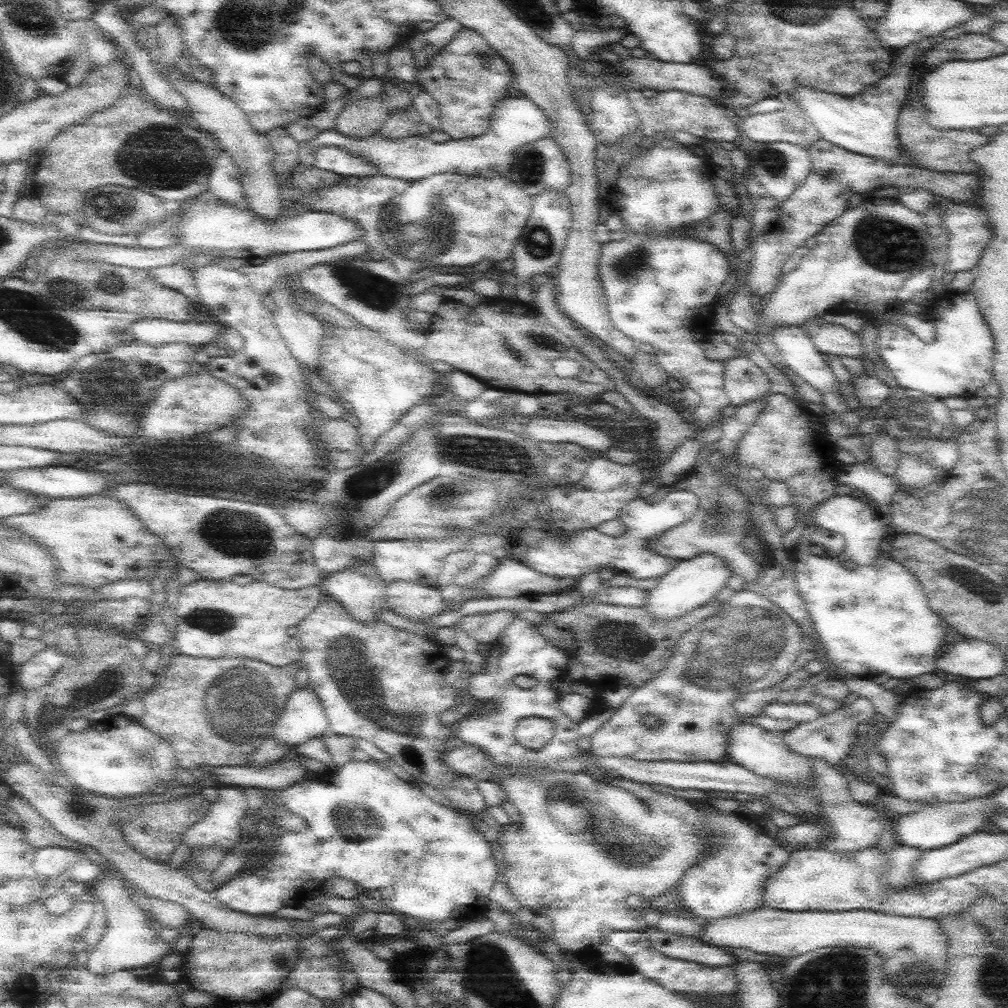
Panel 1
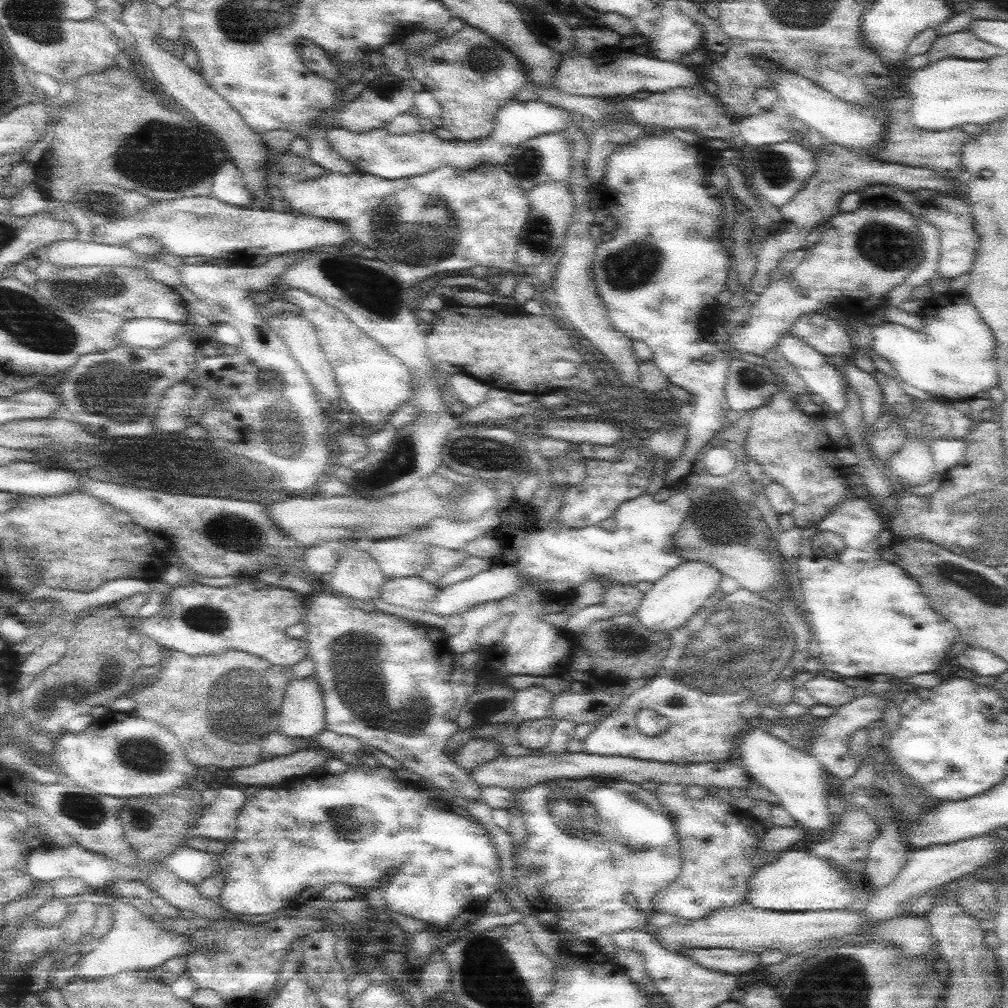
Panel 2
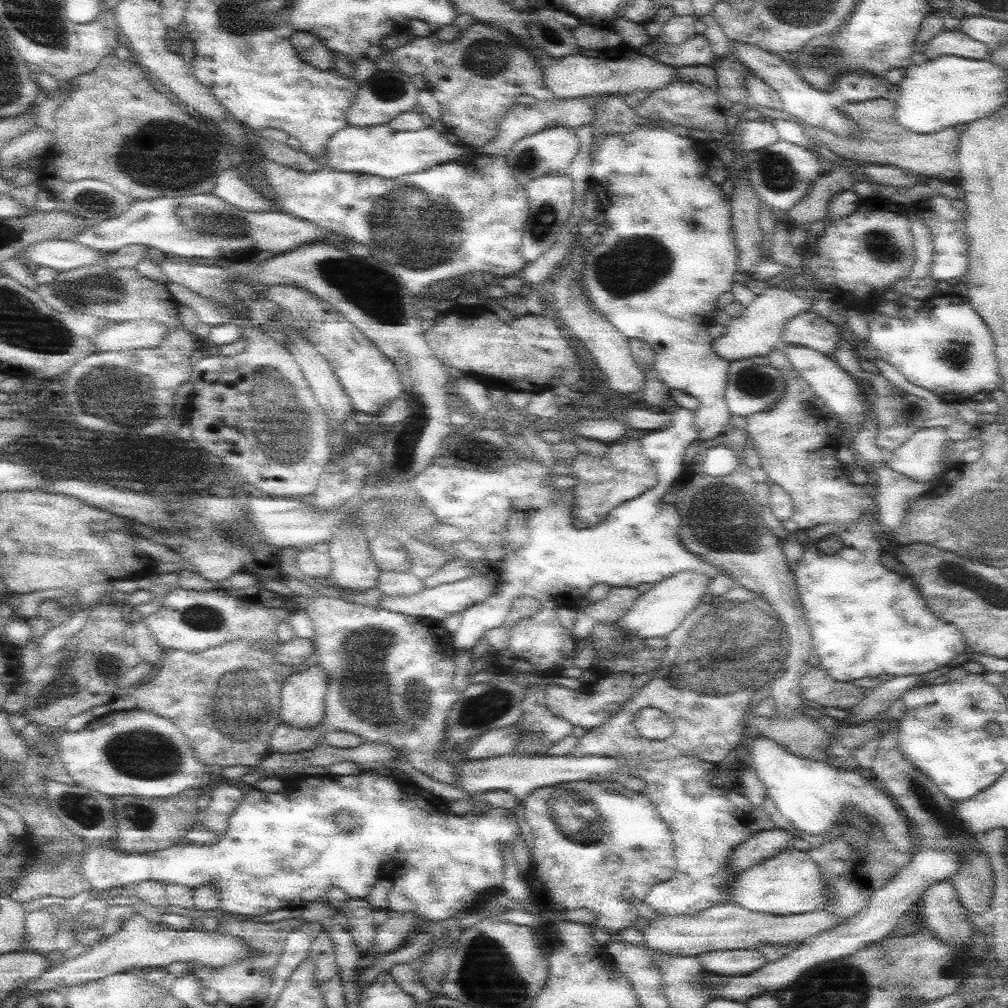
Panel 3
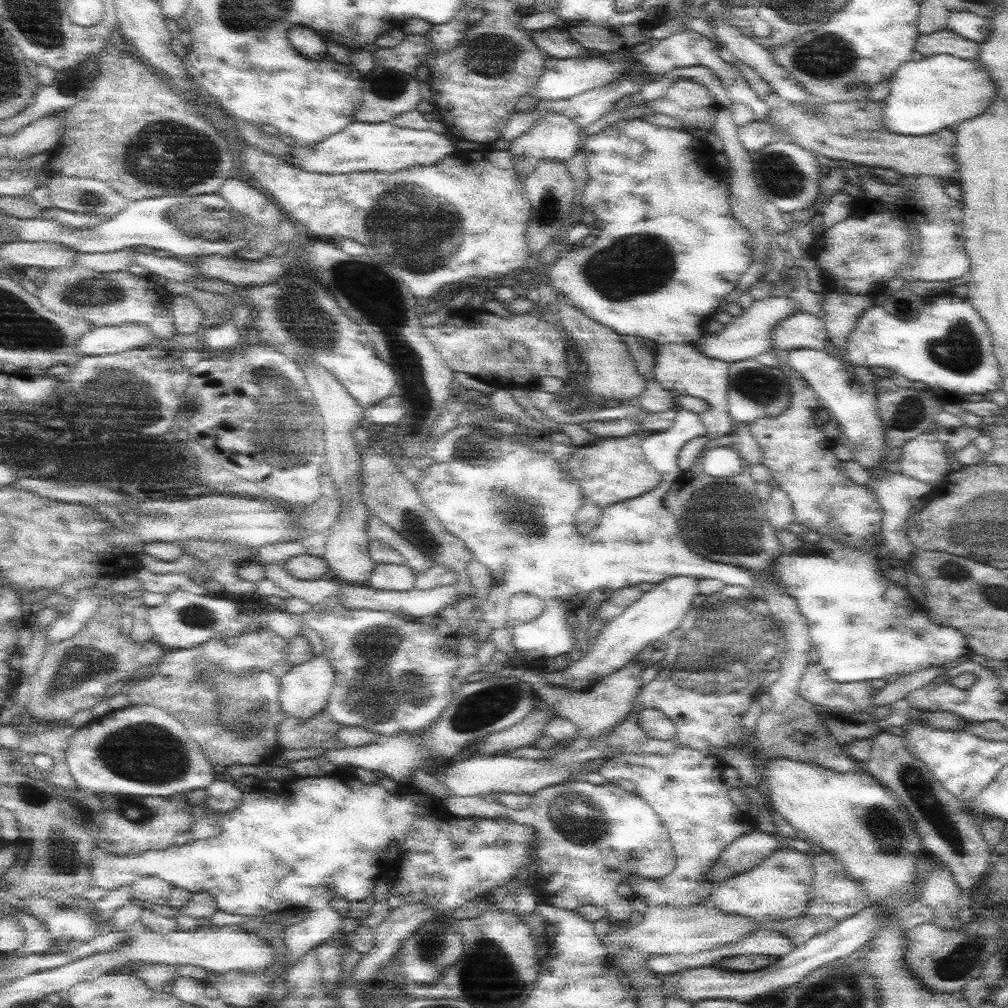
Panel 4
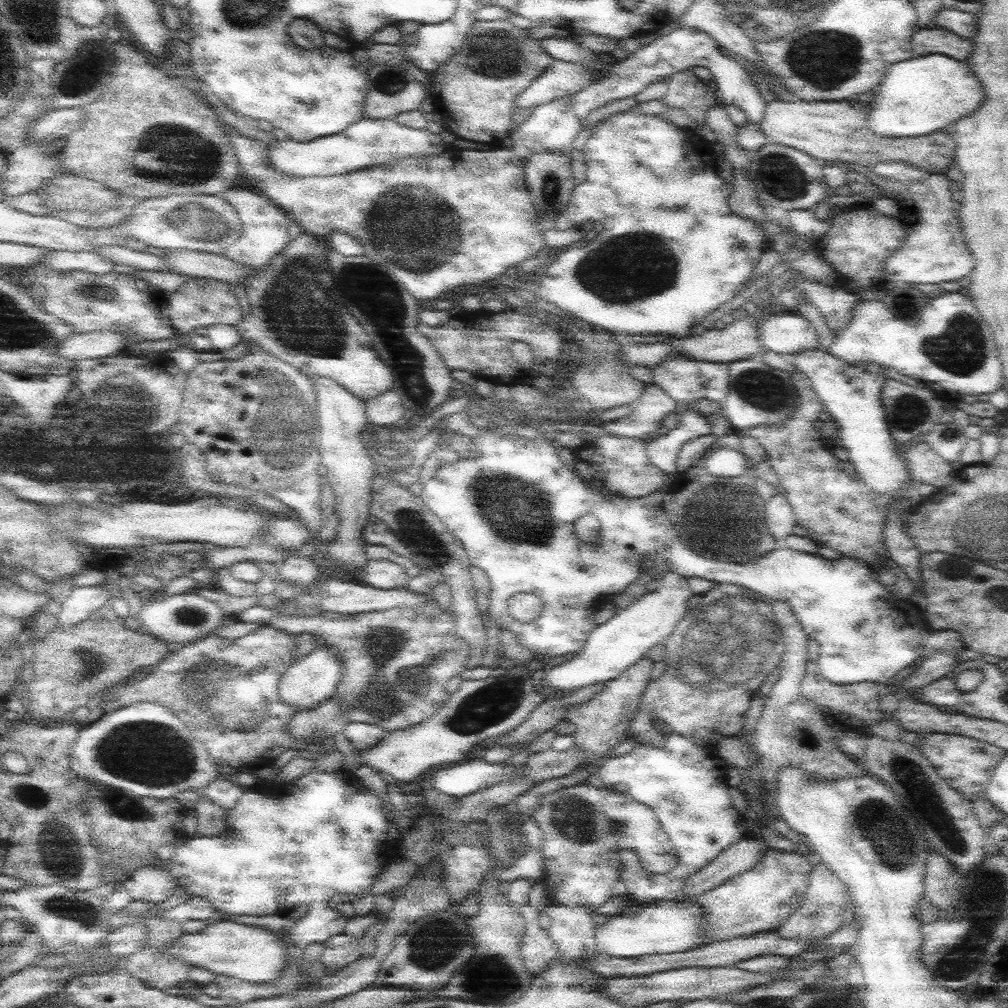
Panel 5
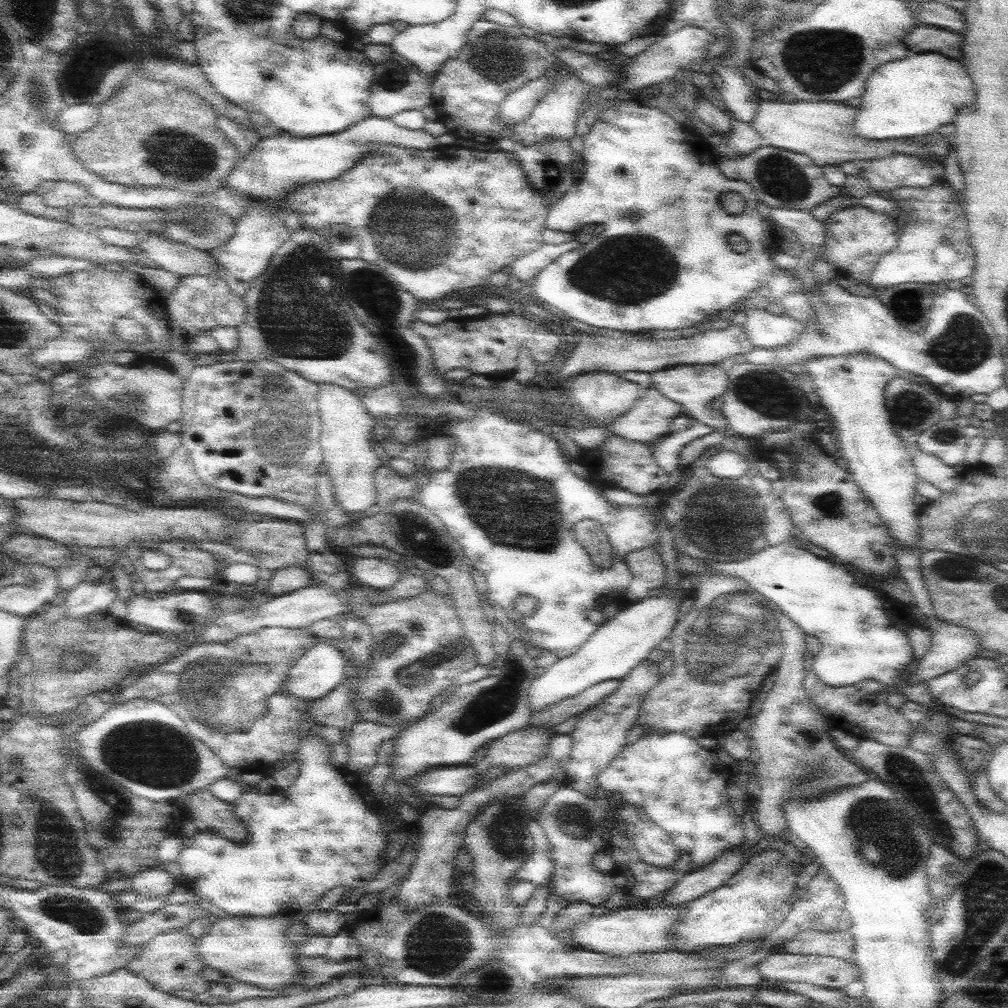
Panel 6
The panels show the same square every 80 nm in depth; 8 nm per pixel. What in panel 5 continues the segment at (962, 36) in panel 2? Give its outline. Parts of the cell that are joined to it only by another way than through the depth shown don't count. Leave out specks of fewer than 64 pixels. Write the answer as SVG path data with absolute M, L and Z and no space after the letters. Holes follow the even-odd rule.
M944 27L923 28L912 35L911 58L931 54L945 54L956 60L968 60L974 43Z

